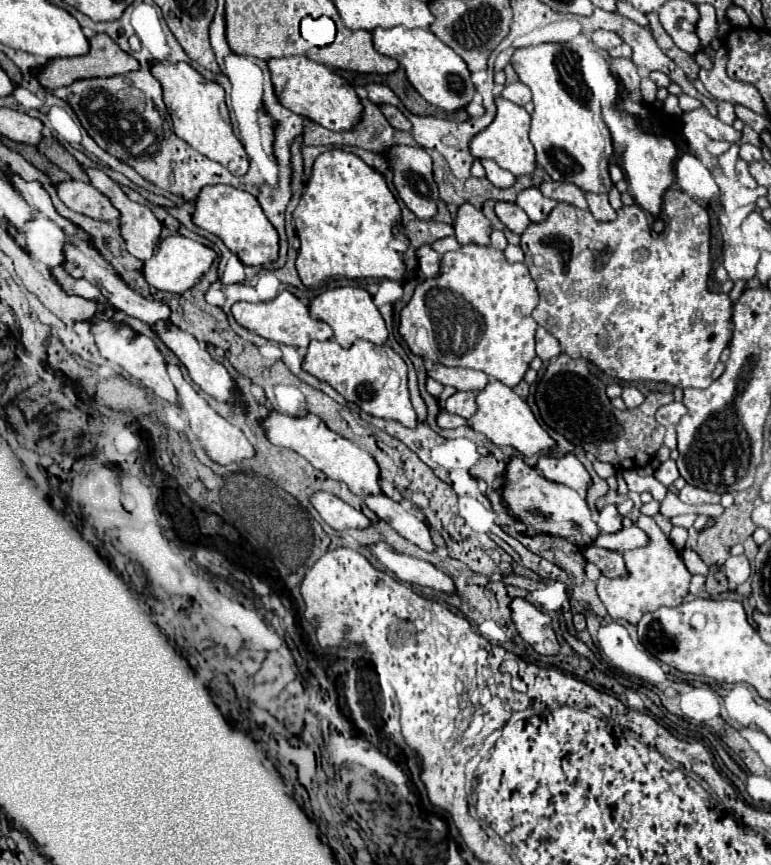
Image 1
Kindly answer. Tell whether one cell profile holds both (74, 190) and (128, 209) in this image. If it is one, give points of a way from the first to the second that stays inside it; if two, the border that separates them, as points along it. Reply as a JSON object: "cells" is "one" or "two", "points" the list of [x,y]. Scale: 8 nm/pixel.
{"cells":"two","points":[[89,182],[102,195],[105,195],[110,200],[110,203],[120,212],[117,222]]}

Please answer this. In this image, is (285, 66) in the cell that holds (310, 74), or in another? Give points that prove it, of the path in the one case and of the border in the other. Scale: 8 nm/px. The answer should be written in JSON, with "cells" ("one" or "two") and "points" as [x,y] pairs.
{"cells":"one","points":[[302,83],[289,73]]}

